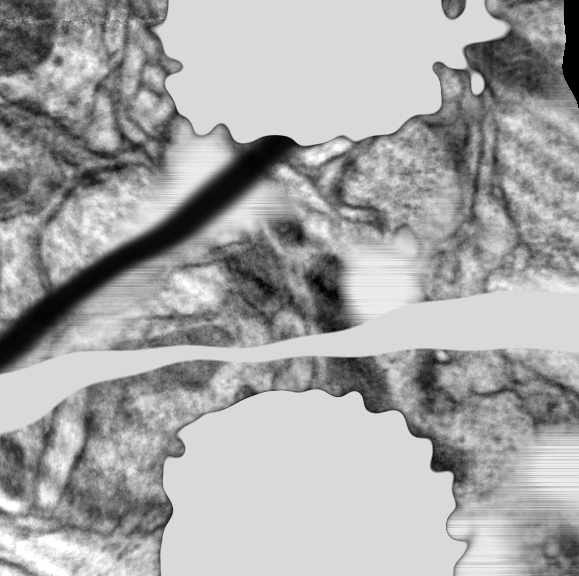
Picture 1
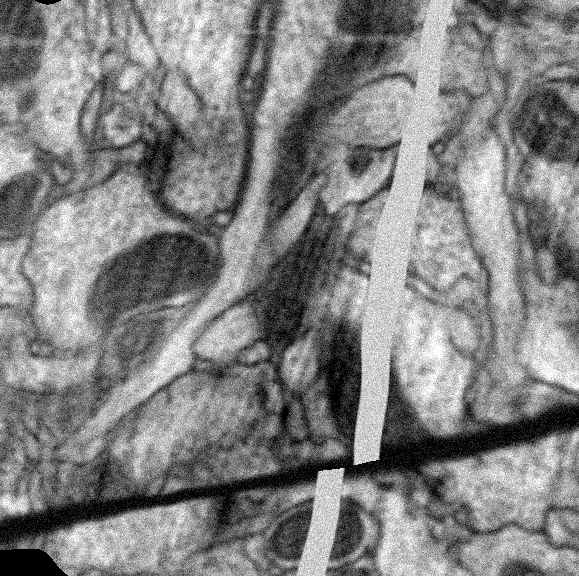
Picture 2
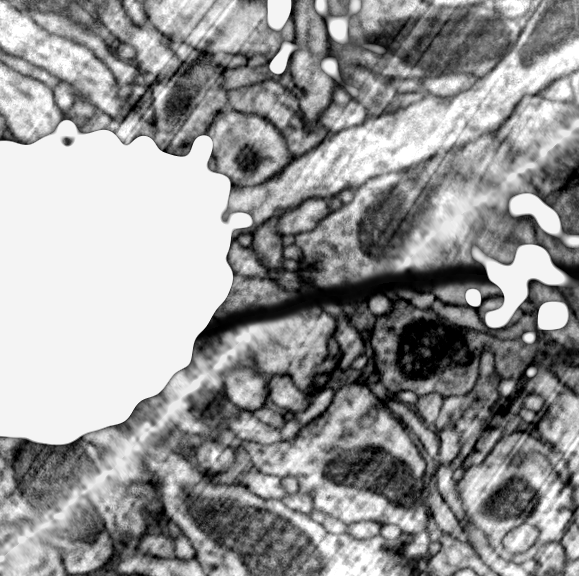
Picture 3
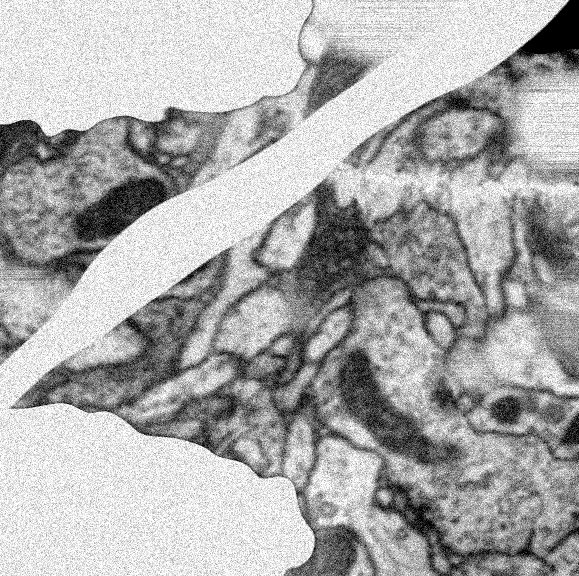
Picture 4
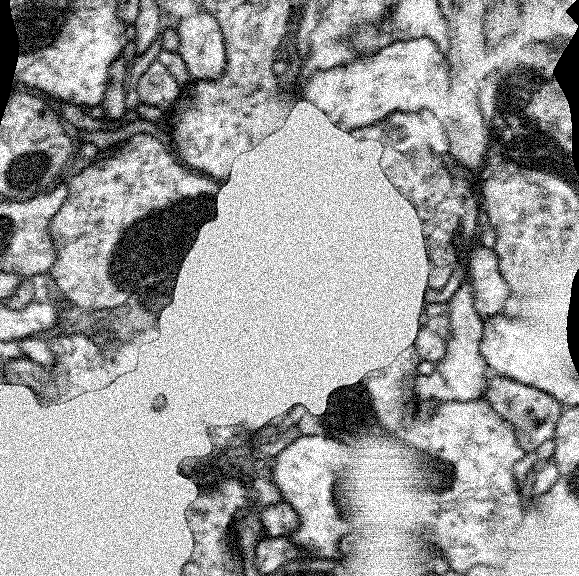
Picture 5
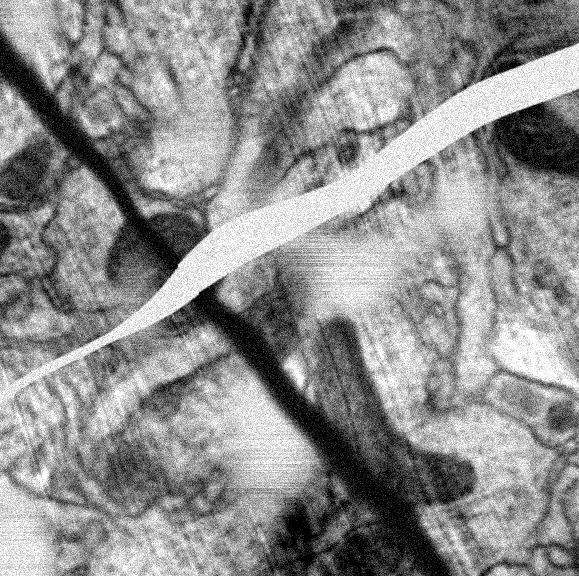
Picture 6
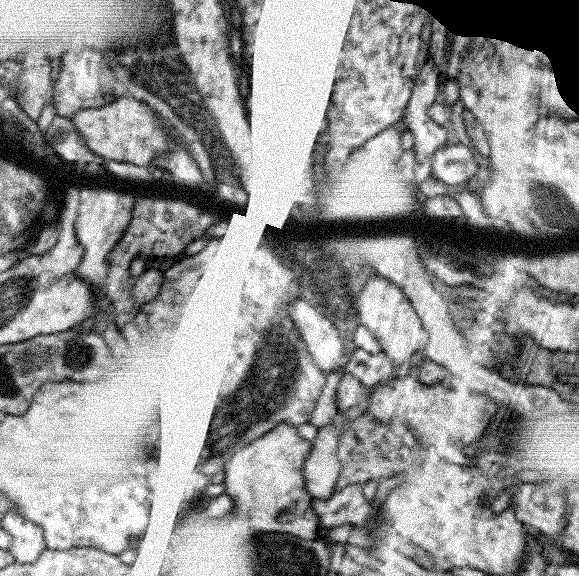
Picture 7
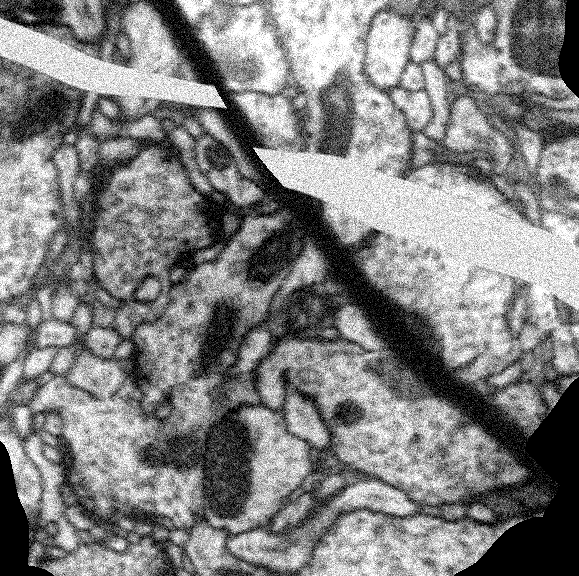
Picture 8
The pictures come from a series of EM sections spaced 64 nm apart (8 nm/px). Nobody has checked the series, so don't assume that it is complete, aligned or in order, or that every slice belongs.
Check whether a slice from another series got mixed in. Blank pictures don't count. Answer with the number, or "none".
3

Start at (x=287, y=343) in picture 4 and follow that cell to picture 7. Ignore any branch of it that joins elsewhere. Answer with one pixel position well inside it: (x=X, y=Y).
(x=362, y=338)

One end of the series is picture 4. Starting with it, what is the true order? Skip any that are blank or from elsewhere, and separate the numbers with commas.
4, 7, 2, 6, 5, 1, 8

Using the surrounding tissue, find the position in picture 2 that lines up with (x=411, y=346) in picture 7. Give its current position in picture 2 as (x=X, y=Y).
(x=211, y=357)

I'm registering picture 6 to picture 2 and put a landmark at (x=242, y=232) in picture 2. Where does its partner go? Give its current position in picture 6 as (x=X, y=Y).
(x=227, y=205)

